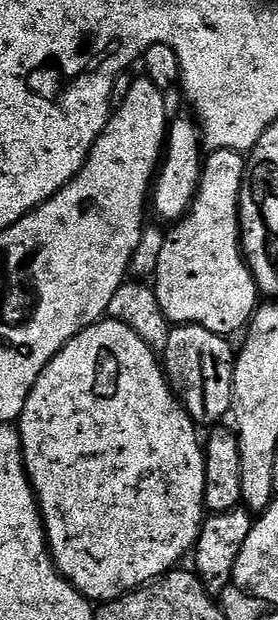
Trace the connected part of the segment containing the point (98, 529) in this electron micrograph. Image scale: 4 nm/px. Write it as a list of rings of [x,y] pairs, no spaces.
[[[104,317],[98,323],[77,333],[77,337],[70,339],[37,377],[37,385],[33,385],[25,401],[25,409],[17,420],[17,430],[27,479],[35,491],[39,512],[43,514],[43,528],[47,531],[51,558],[55,560],[59,572],[70,580],[72,586],[86,599],[90,599],[92,604],[112,603],[130,591],[136,591],[138,587],[154,583],[168,571],[178,568],[182,564],[179,562],[186,555],[188,558],[189,552],[199,542],[199,533],[203,529],[205,518],[205,447],[201,442],[201,435],[198,435],[200,432],[196,423],[187,416],[186,409],[175,398],[175,392],[167,384],[167,376],[163,373],[156,352],[152,351],[129,325]]]

